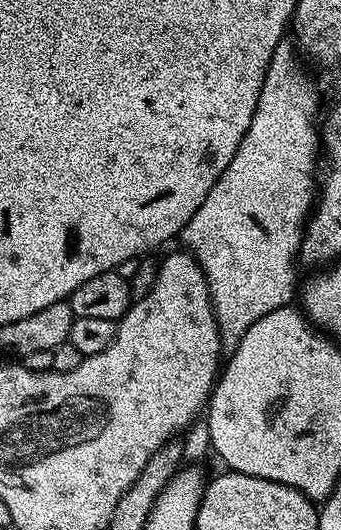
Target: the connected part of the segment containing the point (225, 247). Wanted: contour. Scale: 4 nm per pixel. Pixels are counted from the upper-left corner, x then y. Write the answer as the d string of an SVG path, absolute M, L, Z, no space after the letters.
M289 43L276 46L260 98L254 102L254 113L232 162L180 233L185 251L206 275L226 350L236 347L252 322L260 322L264 314L287 307L293 296L295 299L294 260L296 264L306 222L316 203L314 171L318 164L320 168L320 132L314 115L318 92L302 69L295 45Z

